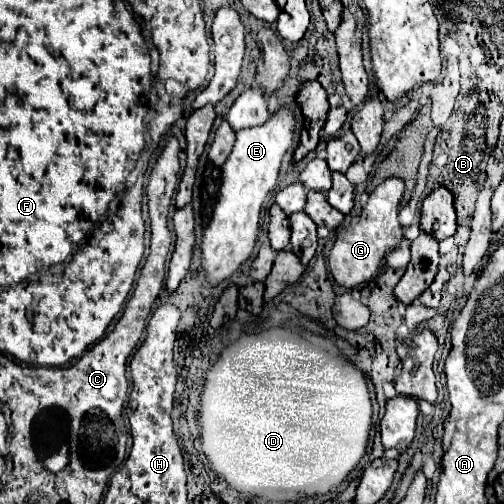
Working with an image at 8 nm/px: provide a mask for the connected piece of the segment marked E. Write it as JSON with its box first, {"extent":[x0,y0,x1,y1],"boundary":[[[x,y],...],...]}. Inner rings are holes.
{"extent":[202,108,294,286],"boundary":[[[288,108],[278,110],[256,128],[244,128],[236,132],[234,148],[228,160],[222,166],[222,182],[218,202],[212,212],[212,220],[204,230],[202,236],[202,270],[206,280],[212,286],[228,280],[242,262],[246,262],[254,250],[256,236],[258,236],[258,222],[260,222],[260,208],[264,198],[272,192],[282,156],[286,154],[288,146],[292,144],[294,132],[294,116]]]}

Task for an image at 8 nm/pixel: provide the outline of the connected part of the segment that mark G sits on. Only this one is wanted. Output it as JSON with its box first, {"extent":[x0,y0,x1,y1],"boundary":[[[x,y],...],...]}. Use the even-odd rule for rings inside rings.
{"extent":[330,178,404,288],"boundary":[[[388,178],[382,184],[376,186],[376,190],[370,194],[368,198],[368,206],[366,210],[362,210],[362,222],[358,222],[356,226],[348,228],[332,246],[330,250],[330,272],[334,276],[334,280],[344,286],[344,288],[354,288],[362,282],[368,282],[382,258],[400,244],[402,240],[402,226],[398,222],[398,208],[400,208],[400,200],[404,194],[404,182],[400,178]]]}

